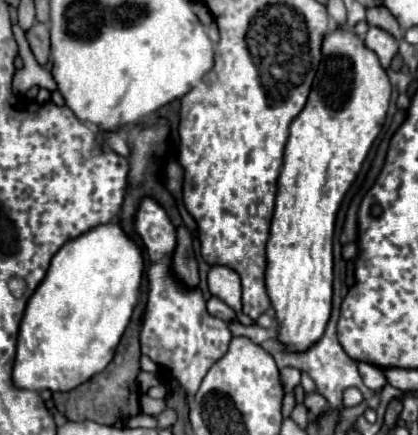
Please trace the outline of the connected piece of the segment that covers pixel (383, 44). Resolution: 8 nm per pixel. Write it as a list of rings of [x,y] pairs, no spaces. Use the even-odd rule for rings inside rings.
[[[369,27],[367,35],[365,35],[365,45],[379,55],[379,61],[385,69],[389,67],[391,59],[399,51],[399,43],[395,41],[395,37],[391,37],[391,33],[387,33],[379,27]]]

